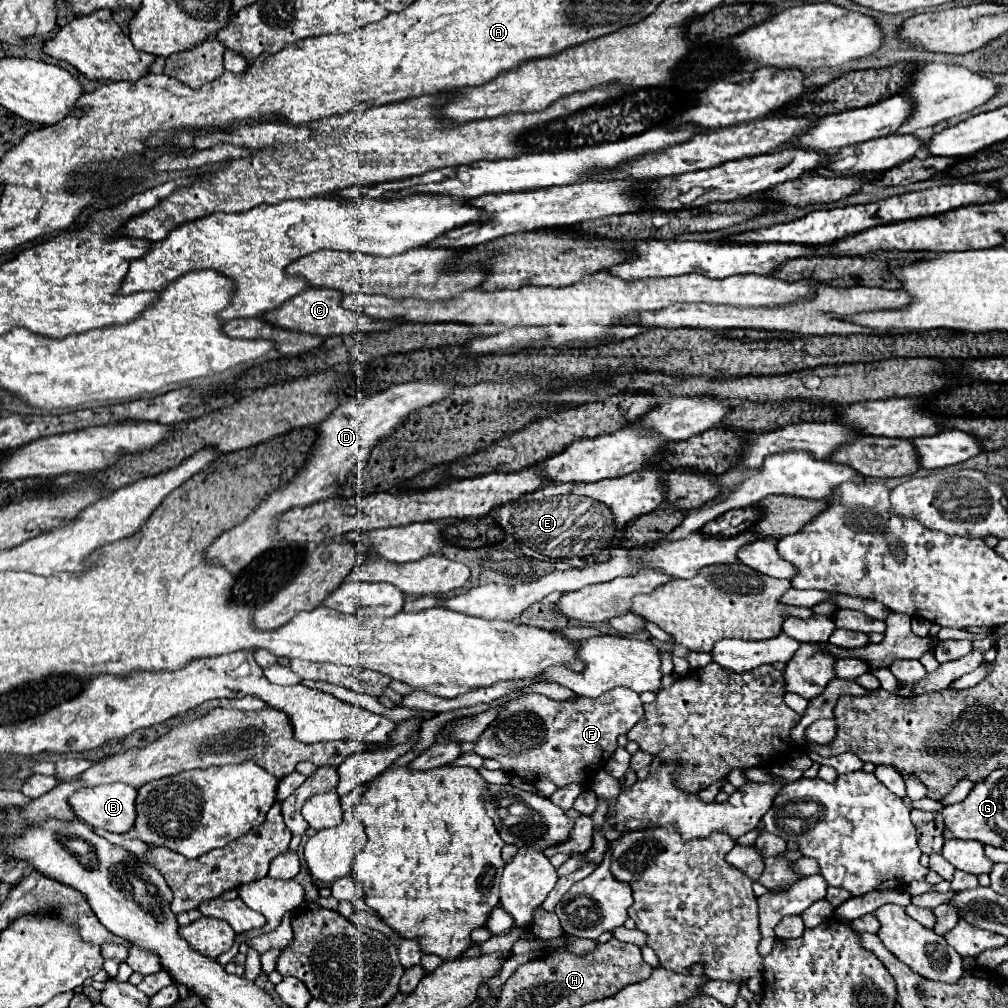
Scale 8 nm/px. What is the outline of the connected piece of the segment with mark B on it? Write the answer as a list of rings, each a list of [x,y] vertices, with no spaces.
[[[120,782],[108,786],[82,788],[70,798],[70,806],[78,812],[80,820],[90,826],[110,832],[128,832],[136,820],[136,796],[134,786]]]

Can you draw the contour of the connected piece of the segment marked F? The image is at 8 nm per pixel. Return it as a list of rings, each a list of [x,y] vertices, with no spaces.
[[[616,686],[598,698],[574,696],[568,702],[558,702],[544,694],[526,694],[508,702],[508,706],[498,714],[498,720],[494,720],[494,724],[490,724],[490,728],[486,728],[486,732],[478,738],[474,752],[484,758],[494,758],[502,764],[504,772],[526,782],[550,780],[558,788],[564,788],[568,784],[588,786],[594,772],[604,764],[604,758],[610,758],[618,748],[616,738],[620,734],[626,734],[642,718],[642,712],[642,700],[638,692],[632,692],[626,686]]]

